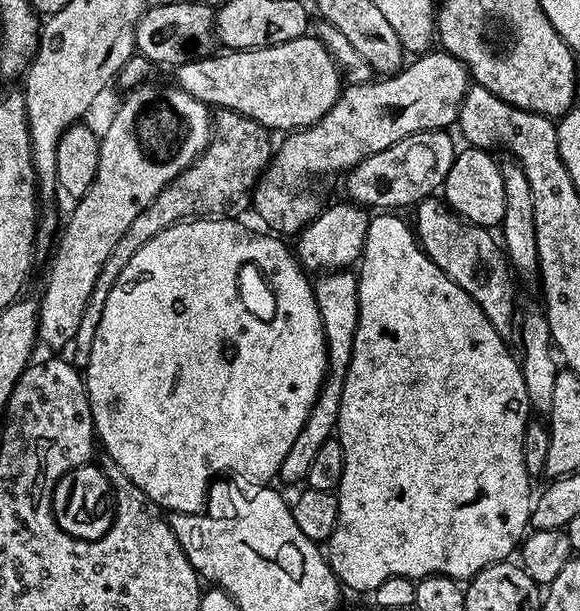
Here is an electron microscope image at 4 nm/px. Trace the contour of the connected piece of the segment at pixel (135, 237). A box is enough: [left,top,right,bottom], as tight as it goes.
[74,110,256,367]

